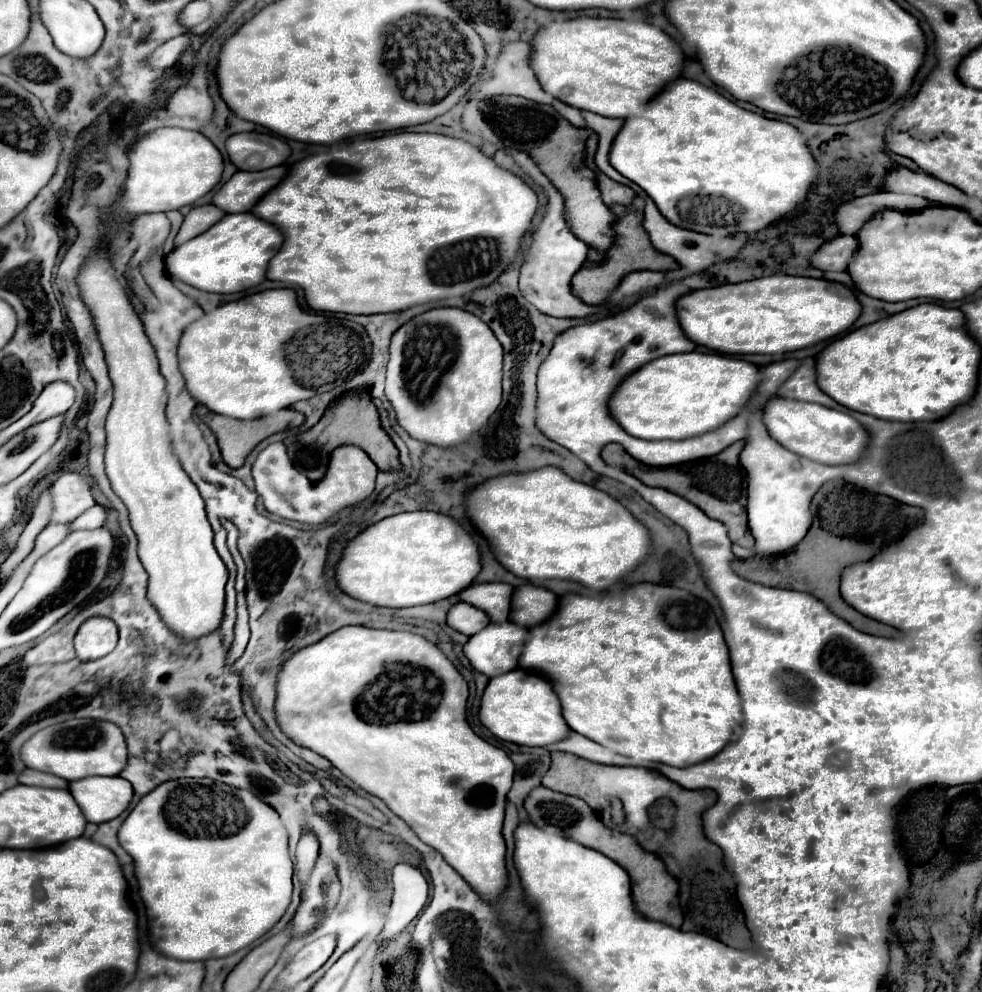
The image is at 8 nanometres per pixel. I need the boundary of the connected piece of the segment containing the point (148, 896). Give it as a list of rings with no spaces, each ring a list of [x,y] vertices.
[[[178,778],[162,782],[158,788],[154,788],[150,794],[146,794],[136,808],[128,814],[124,824],[118,830],[118,842],[120,846],[134,858],[136,864],[136,878],[140,884],[140,896],[146,904],[148,914],[148,928],[154,950],[176,958],[176,960],[210,960],[210,958],[224,958],[230,956],[258,938],[262,938],[286,912],[290,898],[292,898],[292,860],[288,850],[288,832],[284,824],[280,822],[278,812],[262,802],[258,796],[254,796],[248,790],[228,786],[224,782],[216,782],[210,778]]]

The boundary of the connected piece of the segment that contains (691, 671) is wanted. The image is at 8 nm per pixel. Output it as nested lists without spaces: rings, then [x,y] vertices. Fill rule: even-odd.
[[[636,584],[632,588],[620,590],[620,592],[610,592],[598,598],[588,598],[588,596],[578,596],[578,594],[566,594],[560,598],[560,606],[558,612],[554,614],[554,618],[546,620],[546,624],[540,624],[538,628],[530,630],[528,636],[528,644],[524,646],[524,652],[520,656],[518,662],[520,668],[524,670],[532,670],[532,672],[542,672],[554,686],[554,690],[558,692],[560,704],[562,704],[562,716],[568,722],[568,726],[594,740],[596,744],[634,758],[634,760],[650,760],[650,762],[662,762],[668,766],[676,766],[676,768],[688,768],[694,766],[698,762],[710,760],[712,756],[716,756],[734,736],[736,726],[740,724],[742,712],[740,712],[740,696],[732,678],[732,670],[730,670],[730,658],[728,658],[728,646],[724,642],[724,634],[722,628],[716,620],[714,610],[710,608],[708,602],[696,598],[694,594],[686,592],[686,590],[678,590],[674,586],[658,586],[658,584]]]

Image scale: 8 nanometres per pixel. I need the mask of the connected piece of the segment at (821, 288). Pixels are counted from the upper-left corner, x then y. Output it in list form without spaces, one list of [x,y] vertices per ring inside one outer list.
[[[766,276],[740,284],[694,290],[678,300],[682,330],[700,346],[720,354],[788,354],[846,334],[862,314],[862,304],[840,282]]]

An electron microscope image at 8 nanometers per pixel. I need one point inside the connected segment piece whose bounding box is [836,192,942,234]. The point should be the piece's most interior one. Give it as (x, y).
(850, 218)

